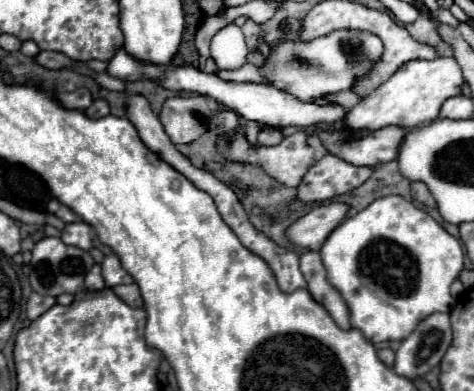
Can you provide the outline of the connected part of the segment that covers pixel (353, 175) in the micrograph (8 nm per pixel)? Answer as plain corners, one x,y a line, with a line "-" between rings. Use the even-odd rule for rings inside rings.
331,153
315,161
305,173
299,189
301,201
325,201
343,195
371,177
371,167
351,165

